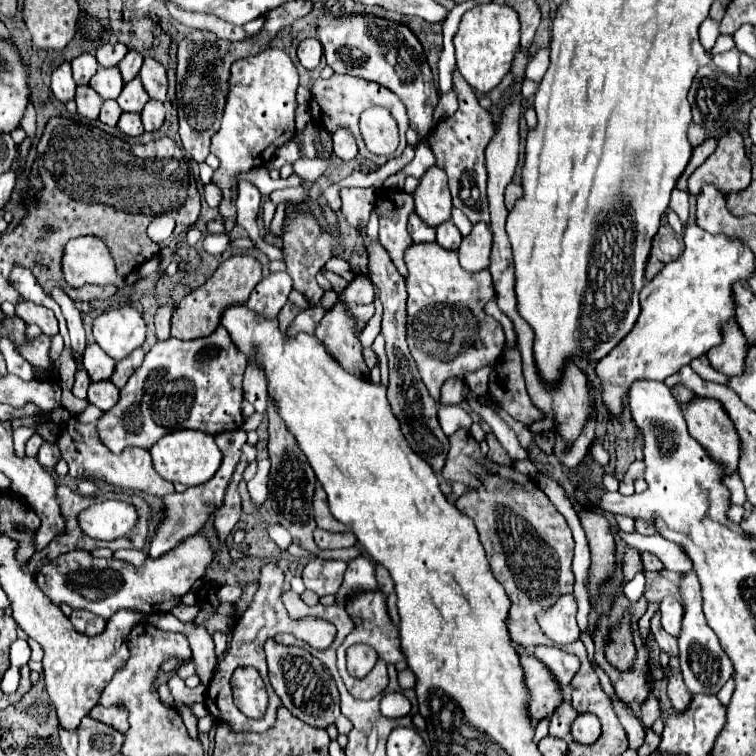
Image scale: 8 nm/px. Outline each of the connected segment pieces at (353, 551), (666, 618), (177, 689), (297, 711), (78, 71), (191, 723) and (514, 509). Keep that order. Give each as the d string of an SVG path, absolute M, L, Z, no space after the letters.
M269 402L269 458L271 458L271 474L269 474L269 500L271 508L277 514L277 522L287 528L293 536L293 542L299 544L305 550L311 550L316 556L325 560L342 560L348 563L350 560L357 558L362 551L356 546L347 549L335 549L332 551L322 551L317 548L313 542L313 532L317 528L315 516L313 516L313 492L317 478L313 474L313 468L309 466L305 454L299 450L295 438L287 430L285 422L277 416L277 410L273 408L273 402Z
M663 598L661 602L661 624L665 628L667 634L671 636L679 636L681 632L681 616L683 616L683 608L681 608L681 602L677 598Z
M178 676L172 677L167 682L174 704L193 706L196 703L204 703L207 696L207 687L199 684L196 688L188 688L183 679Z
M273 638L265 642L265 654L267 654L267 666L269 666L269 682L275 690L275 694L281 698L283 706L303 720L309 726L315 728L329 728L339 718L339 692L337 686L327 672L327 668L311 656L307 650L297 646L281 646Z
M81 54L81 56L77 56L73 62L73 78L75 78L75 82L81 86L81 84L89 84L89 80L91 80L91 76L97 72L97 68L99 68L99 64L97 64L97 60L95 60L95 56L93 54Z
M177 706L177 710L179 710L179 714L183 716L183 722L185 722L185 726L187 726L187 732L189 732L189 736L191 736L193 740L199 740L197 718L191 714L191 708L187 708L187 706Z
M459 428L449 436L449 442L451 450L443 468L443 478L449 482L463 482L469 488L455 506L475 520L491 572L507 590L511 600L507 620L511 640L523 648L537 644L553 646L541 632L535 614L547 610L559 596L573 592L575 576L571 572L571 560L575 542L565 516L527 476L517 470L513 470L513 480L503 476L501 466L481 454L479 442L469 430Z

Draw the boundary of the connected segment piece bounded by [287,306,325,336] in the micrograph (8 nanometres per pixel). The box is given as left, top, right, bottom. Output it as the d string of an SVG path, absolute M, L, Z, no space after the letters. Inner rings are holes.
M321 306L303 310L303 312L293 320L293 324L291 324L291 328L287 330L287 334L289 334L289 336L295 336L297 332L309 332L309 334L313 334L315 328L317 328L317 324L321 322L321 316L323 316L323 314L325 314L325 310L323 310Z

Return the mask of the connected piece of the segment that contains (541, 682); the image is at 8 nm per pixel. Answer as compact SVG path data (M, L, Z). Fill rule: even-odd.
M519 654L519 662L525 674L525 686L529 690L529 718L535 726L561 706L563 692L555 676L541 664L541 660L531 654Z

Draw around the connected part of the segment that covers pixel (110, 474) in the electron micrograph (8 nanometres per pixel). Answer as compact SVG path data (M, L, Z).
M71 418L59 436L59 448L63 458L69 464L69 474L73 478L99 478L107 484L125 488L125 490L137 490L145 494L153 494L163 498L165 494L173 492L173 484L157 476L151 454L145 448L125 448L123 454L113 454L109 452L99 440L95 432L95 424L79 424L75 418Z

